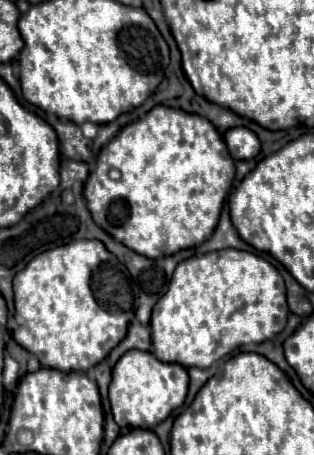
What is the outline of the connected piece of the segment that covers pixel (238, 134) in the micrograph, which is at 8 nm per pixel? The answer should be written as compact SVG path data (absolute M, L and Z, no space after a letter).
M233 127L225 133L225 143L233 159L251 159L259 153L261 145L257 135L247 127Z

